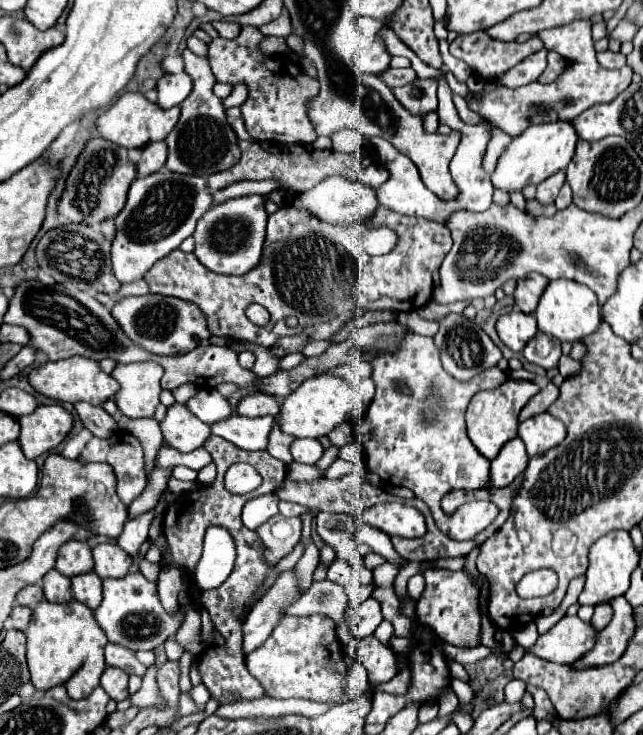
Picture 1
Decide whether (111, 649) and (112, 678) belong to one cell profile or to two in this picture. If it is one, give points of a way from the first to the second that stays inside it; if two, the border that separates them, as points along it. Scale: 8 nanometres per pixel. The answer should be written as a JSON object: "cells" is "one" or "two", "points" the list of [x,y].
{"cells":"two","points":[[106,666],[113,666],[122,669],[125,673],[128,673],[130,676]]}

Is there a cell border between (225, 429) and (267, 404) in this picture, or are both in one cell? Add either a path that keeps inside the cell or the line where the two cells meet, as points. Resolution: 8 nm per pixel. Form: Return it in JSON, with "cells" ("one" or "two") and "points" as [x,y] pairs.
{"cells":"two","points":[[235,413],[245,417],[252,418],[262,416],[273,416],[274,418],[276,418]]}

